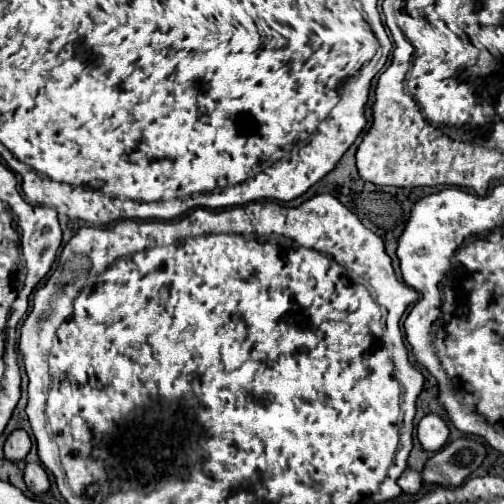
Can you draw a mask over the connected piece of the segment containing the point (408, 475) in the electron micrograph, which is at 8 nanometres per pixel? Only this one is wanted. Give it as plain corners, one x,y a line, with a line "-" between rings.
408,467
408,469
400,475
398,485
400,485
402,491
406,491
406,493
418,493
418,489
420,489
420,485
422,485
422,475
420,475
420,471

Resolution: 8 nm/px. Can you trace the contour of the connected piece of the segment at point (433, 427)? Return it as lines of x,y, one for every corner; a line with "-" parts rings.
436,413
424,415
418,423
418,439
426,451
440,451
446,445
448,435
450,429
446,421

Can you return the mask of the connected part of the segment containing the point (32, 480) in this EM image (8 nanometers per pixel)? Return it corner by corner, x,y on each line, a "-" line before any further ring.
26,463
24,469
24,481
28,485
28,489
36,495
46,493
50,489
50,481
48,481
48,473
40,463

